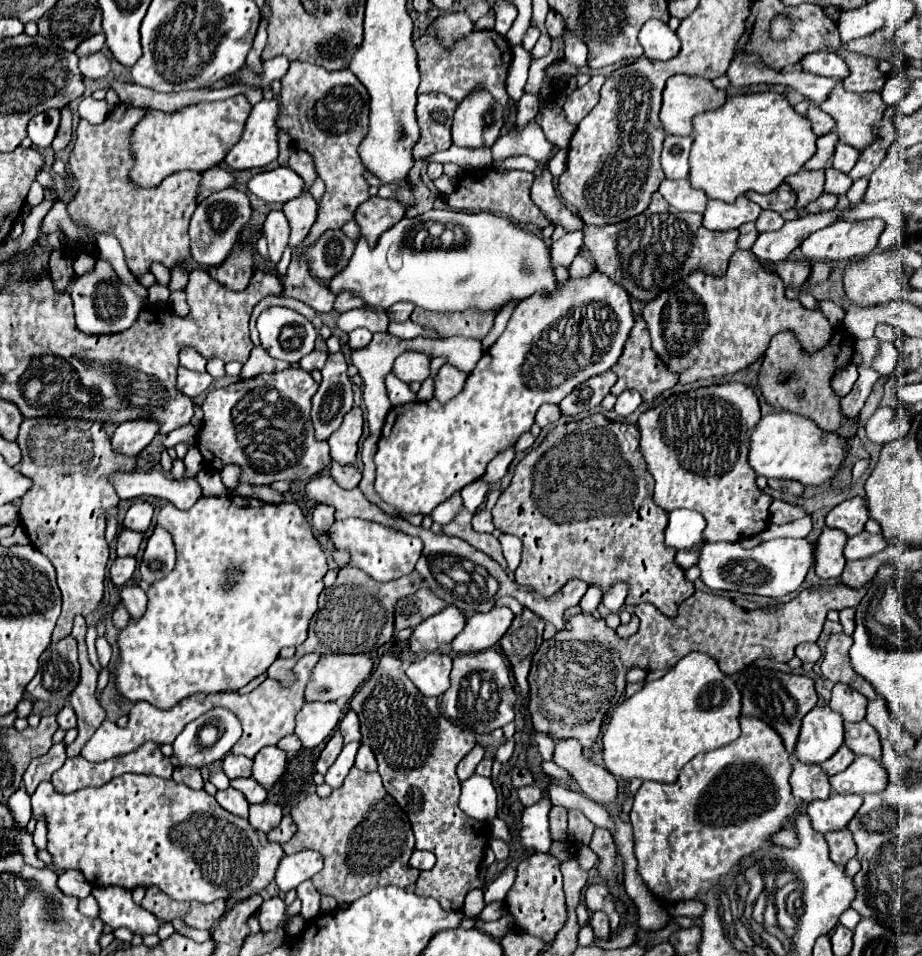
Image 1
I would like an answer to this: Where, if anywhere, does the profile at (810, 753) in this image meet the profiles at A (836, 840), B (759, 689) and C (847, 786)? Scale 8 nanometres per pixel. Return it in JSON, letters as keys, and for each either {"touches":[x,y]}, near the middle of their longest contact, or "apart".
{"A":"apart","B":{"touches":[800,728]},"C":"apart"}

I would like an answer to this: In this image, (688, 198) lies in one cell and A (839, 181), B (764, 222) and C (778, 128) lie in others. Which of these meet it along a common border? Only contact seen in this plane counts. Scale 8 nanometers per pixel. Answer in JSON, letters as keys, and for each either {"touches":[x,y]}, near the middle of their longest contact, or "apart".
{"A":"apart","B":"apart","C":{"touches":[698,188]}}

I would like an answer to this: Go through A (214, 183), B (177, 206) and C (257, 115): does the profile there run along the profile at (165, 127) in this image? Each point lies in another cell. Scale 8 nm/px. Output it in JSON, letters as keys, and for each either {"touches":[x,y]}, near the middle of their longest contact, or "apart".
{"A":{"touches":[210,168]},"B":{"touches":[132,162]},"C":{"touches":[239,134]}}

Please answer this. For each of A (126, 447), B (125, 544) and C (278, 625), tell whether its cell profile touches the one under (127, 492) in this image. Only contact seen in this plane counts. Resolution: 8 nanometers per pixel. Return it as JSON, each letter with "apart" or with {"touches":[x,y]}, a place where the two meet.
{"A":"apart","B":"apart","C":{"touches":[181,509]}}

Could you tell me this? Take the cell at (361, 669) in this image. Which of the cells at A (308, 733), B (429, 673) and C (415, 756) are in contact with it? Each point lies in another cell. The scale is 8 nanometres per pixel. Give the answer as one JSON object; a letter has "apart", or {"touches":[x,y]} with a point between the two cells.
{"A":{"touches":[319,701]},"B":"apart","C":{"touches":[362,683]}}

